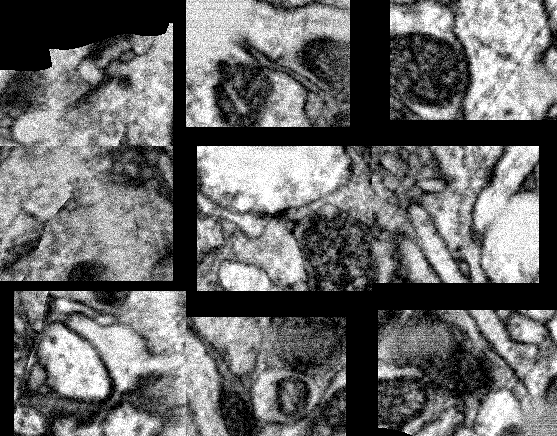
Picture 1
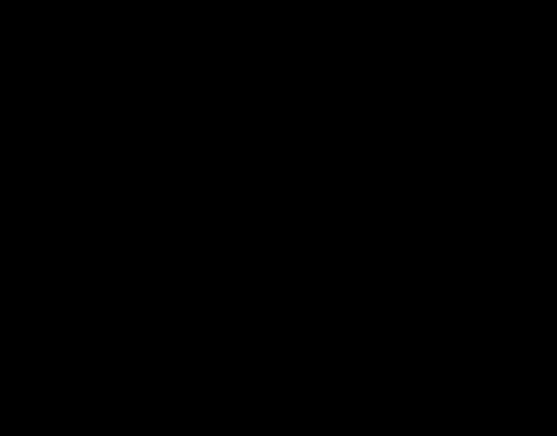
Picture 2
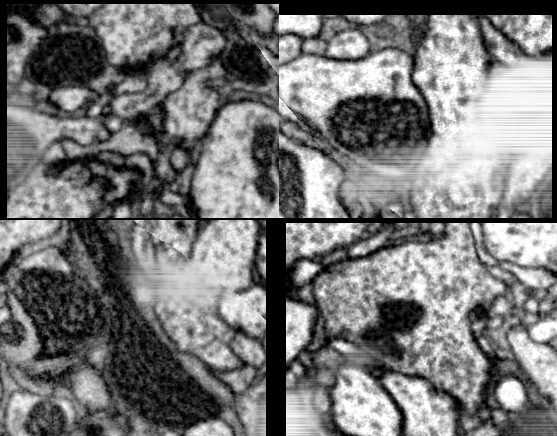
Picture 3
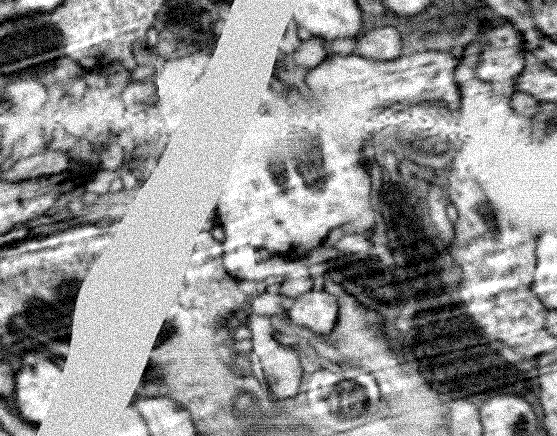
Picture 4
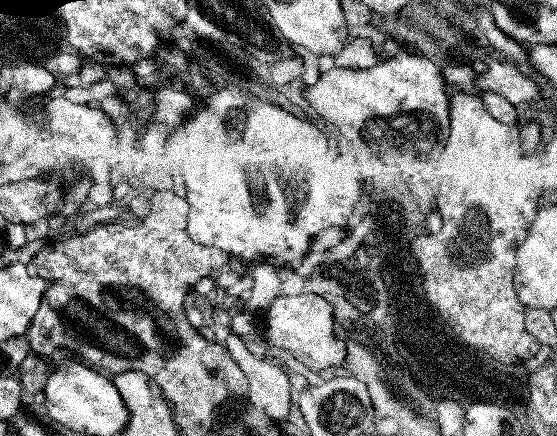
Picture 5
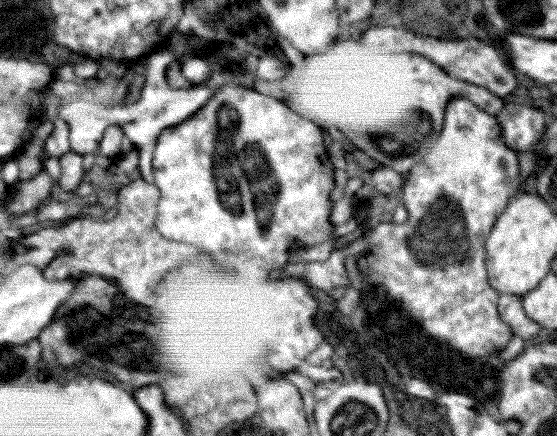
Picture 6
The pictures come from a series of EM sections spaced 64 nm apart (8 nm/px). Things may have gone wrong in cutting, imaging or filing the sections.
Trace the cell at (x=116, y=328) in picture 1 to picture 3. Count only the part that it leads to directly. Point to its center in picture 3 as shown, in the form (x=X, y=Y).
(x=430, y=422)

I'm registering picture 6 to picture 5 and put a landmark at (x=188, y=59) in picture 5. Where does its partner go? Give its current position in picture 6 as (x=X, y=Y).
(x=178, y=52)

